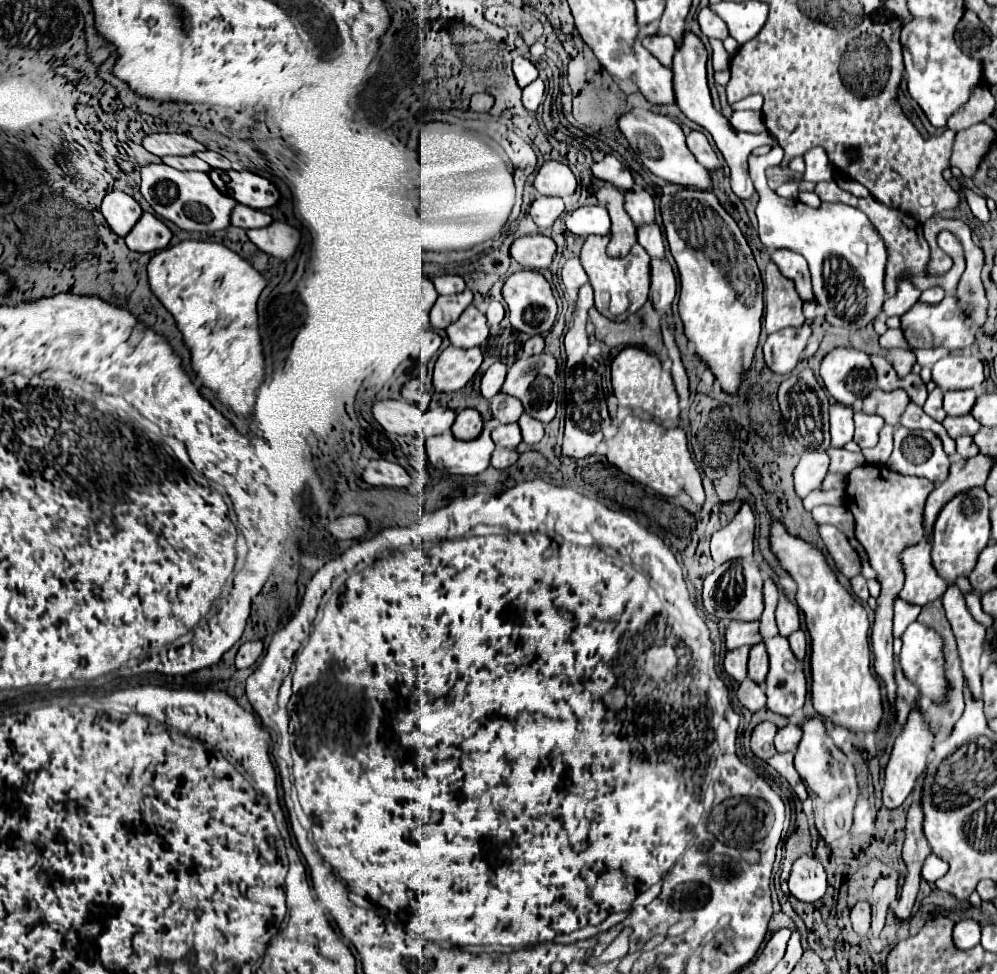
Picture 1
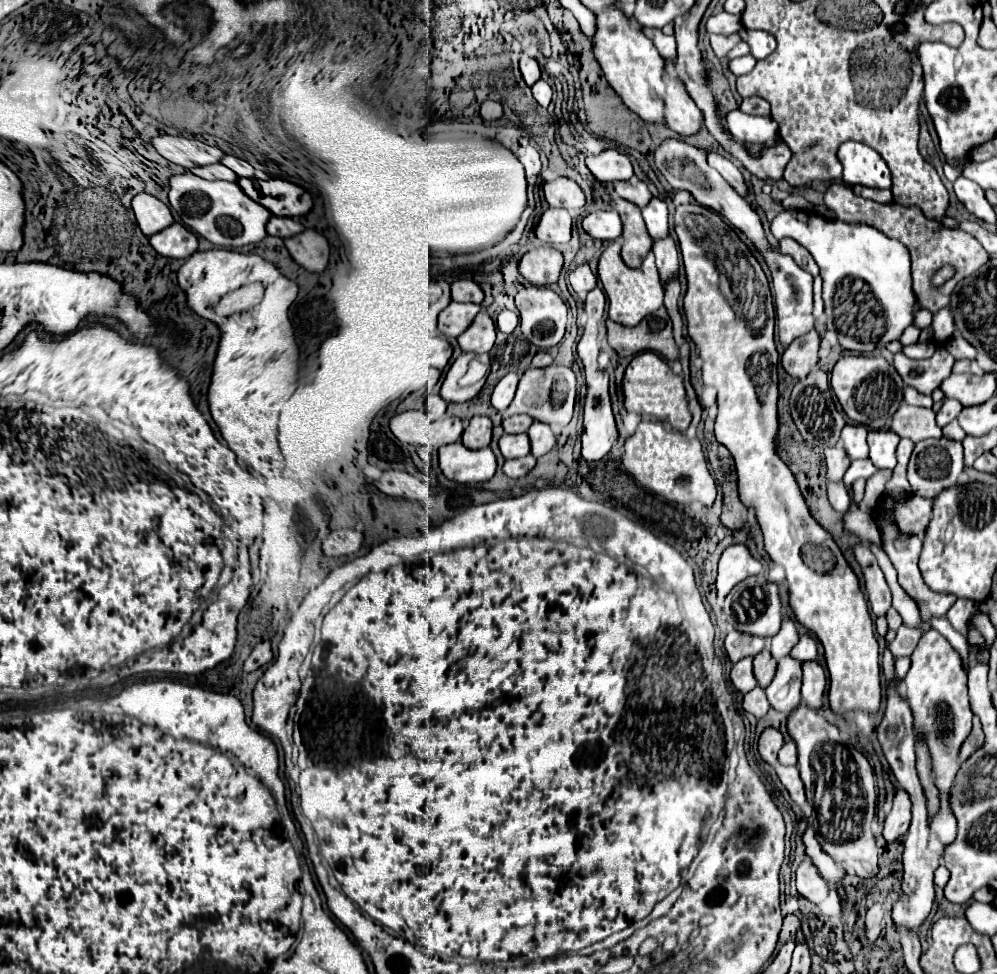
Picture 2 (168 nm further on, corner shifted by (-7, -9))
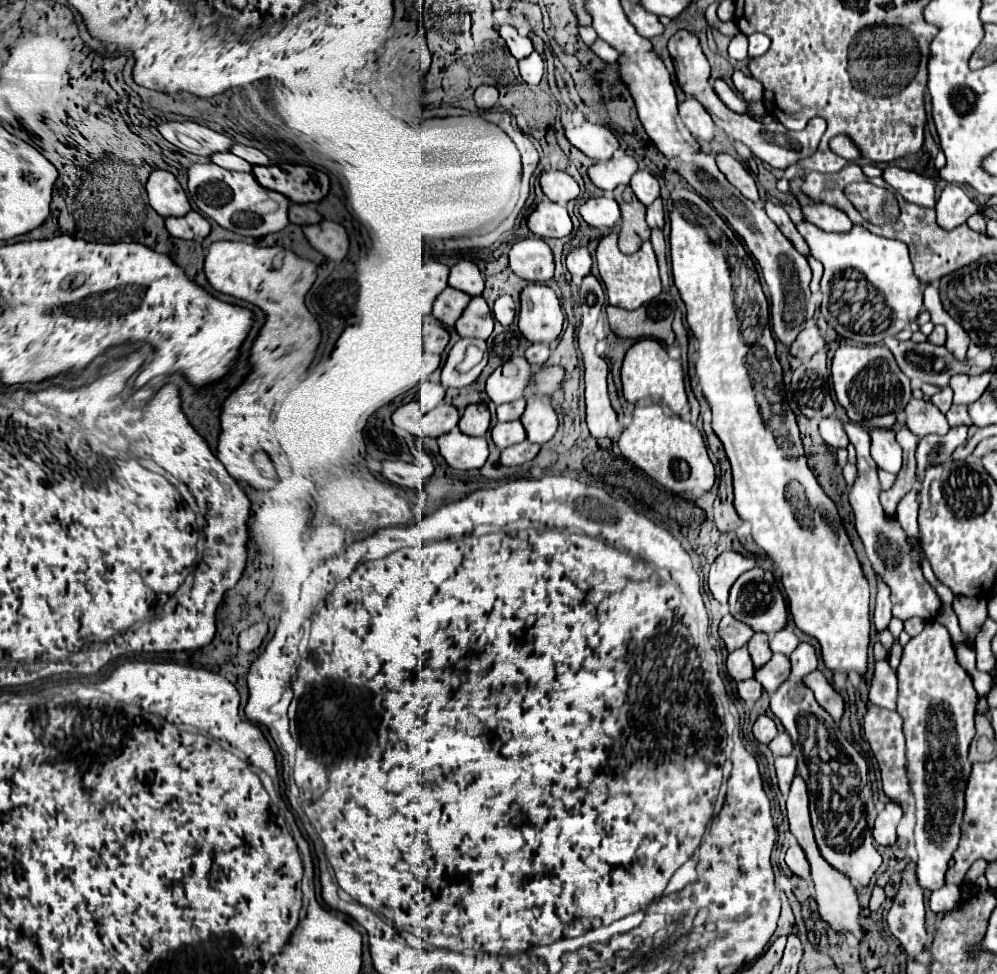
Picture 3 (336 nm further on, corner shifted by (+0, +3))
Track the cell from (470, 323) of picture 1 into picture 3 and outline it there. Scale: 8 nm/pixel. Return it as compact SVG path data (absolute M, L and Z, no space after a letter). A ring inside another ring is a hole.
M473 296L461 318L455 324L461 338L483 338L487 340L493 332L493 314L483 296Z

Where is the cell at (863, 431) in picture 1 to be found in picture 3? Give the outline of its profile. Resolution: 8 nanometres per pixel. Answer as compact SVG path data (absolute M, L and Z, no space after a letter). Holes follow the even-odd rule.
M873 430L871 432L871 456L881 470L897 474L903 464L903 450L895 440L893 430Z

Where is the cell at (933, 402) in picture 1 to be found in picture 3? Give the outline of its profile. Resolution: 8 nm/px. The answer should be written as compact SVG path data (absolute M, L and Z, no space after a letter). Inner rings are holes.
M943 388L941 392L937 392L937 394L931 396L931 402L933 402L941 412L947 412L947 410L951 408L951 404L953 404L953 390L951 390L951 388Z

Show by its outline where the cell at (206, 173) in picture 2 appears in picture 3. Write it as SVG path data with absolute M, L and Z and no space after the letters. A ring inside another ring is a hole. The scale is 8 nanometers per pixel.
M221 152L217 156L211 156L211 160L213 160L213 164L219 164L221 168L227 168L227 170L239 170L239 172L251 172L253 170L253 166L247 160L235 156L231 152Z

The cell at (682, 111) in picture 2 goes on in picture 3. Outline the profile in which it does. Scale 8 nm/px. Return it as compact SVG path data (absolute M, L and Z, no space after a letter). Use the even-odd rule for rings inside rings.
M685 100L679 104L679 116L687 124L689 132L701 140L713 140L715 138L715 124L707 110L697 100Z

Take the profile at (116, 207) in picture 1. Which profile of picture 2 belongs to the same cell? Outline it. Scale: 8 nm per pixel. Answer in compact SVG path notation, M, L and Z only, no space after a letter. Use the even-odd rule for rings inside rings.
M144 192L132 198L130 208L136 216L136 226L144 236L152 236L174 222L172 214L168 212L168 206L162 204L158 198L144 194Z

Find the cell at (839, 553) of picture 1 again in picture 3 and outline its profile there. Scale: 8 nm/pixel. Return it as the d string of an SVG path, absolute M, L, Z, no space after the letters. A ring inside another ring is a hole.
M877 580L877 604L875 604L875 614L873 614L873 624L875 630L887 630L891 620L891 604L889 604L889 588L885 588L885 584L881 584L881 580Z

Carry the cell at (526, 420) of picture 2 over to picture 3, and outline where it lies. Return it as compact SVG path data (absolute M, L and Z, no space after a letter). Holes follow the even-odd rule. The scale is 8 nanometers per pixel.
M515 400L515 402L507 402L507 404L501 404L497 406L497 418L499 422L511 422L511 420L517 420L525 410L525 400Z

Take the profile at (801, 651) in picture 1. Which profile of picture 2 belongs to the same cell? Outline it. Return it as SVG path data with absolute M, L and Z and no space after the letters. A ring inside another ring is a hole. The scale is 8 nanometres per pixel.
M806 660L802 664L802 702L812 706L814 710L822 708L822 696L826 688L826 674L818 660Z

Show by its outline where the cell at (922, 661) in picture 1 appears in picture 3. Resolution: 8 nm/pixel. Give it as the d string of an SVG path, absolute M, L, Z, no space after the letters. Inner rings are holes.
M927 622L923 632L907 642L897 678L897 712L903 718L903 734L907 738L907 770L917 818L917 882L923 890L933 892L945 886L947 864L961 840L965 786L971 774L967 754L975 738L979 696L971 676L957 662L947 628L939 622Z

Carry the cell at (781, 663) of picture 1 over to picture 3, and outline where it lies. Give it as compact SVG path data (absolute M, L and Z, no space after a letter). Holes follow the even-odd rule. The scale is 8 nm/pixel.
M773 654L773 658L765 666L757 668L755 678L771 694L771 692L775 692L789 678L789 672L791 672L789 658L781 656L781 654Z

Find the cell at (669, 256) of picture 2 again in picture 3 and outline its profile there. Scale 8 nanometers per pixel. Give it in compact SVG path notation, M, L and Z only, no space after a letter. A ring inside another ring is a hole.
M657 198L653 204L647 206L647 224L649 228L663 228L663 204L661 198Z

